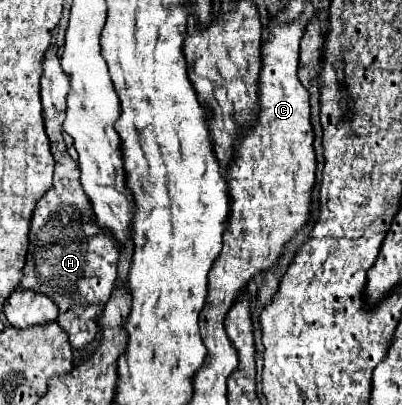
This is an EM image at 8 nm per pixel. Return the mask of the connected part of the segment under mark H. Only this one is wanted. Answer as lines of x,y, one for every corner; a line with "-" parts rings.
43,77
41,83
41,103
43,103
43,119
45,119
45,131
51,141
51,153
55,159
55,175
53,175
53,185
51,189
39,199
39,203
33,209
31,215
31,225
29,225
29,251
27,251
27,261
23,267
23,279
21,287
23,289
33,289
39,293
47,293
57,307
59,307
59,317
57,323
63,327
63,331
69,335
71,347
73,349
83,349
87,347
95,335
97,335
97,321
95,317
103,311
105,303
109,301
109,295
115,287
117,279
117,257
119,257
119,247
115,245
115,239
107,229
99,229
95,225
95,213
91,209
91,201
87,201
87,195
83,193
81,181
79,181
79,165
69,157
65,141
63,141
63,121
65,121
65,95
69,91
69,85
65,87
63,83
45,83
47,77

